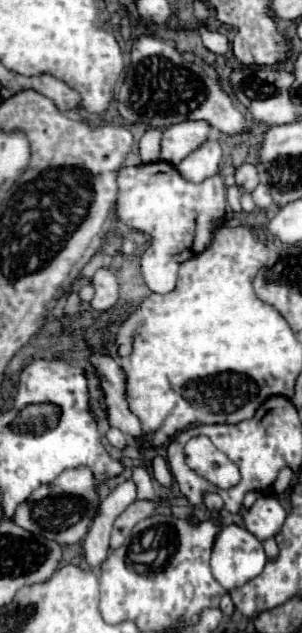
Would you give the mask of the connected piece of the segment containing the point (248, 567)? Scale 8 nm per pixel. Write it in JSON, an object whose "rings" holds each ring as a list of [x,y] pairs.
{"rings":[[[238,525],[222,527],[222,531],[218,533],[218,539],[214,543],[210,565],[212,565],[214,577],[218,579],[218,583],[226,591],[230,591],[234,587],[240,587],[242,583],[260,575],[264,563],[266,563],[266,557],[262,555],[262,543],[254,535],[250,535],[250,531],[246,531],[244,527],[238,527]]]}

